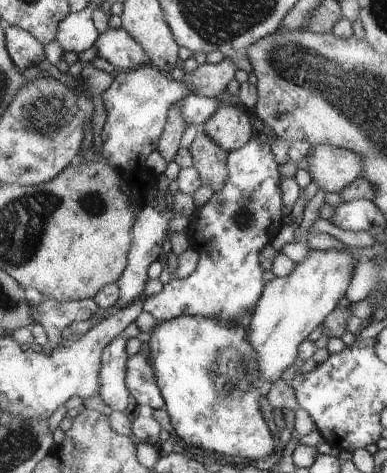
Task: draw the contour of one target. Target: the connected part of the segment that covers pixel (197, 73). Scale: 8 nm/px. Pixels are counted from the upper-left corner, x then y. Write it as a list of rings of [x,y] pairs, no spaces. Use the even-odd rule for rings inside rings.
[[[224,58],[217,64],[200,65],[193,73],[185,75],[180,82],[186,89],[190,88],[197,96],[216,98],[227,89],[227,85],[234,79],[238,71],[236,63],[231,58]]]

